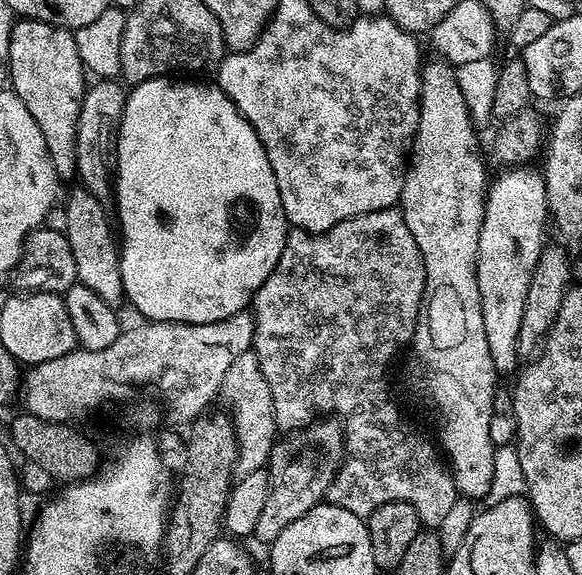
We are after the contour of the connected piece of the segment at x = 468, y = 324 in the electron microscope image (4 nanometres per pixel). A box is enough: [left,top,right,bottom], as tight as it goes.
[399,59,498,499]

